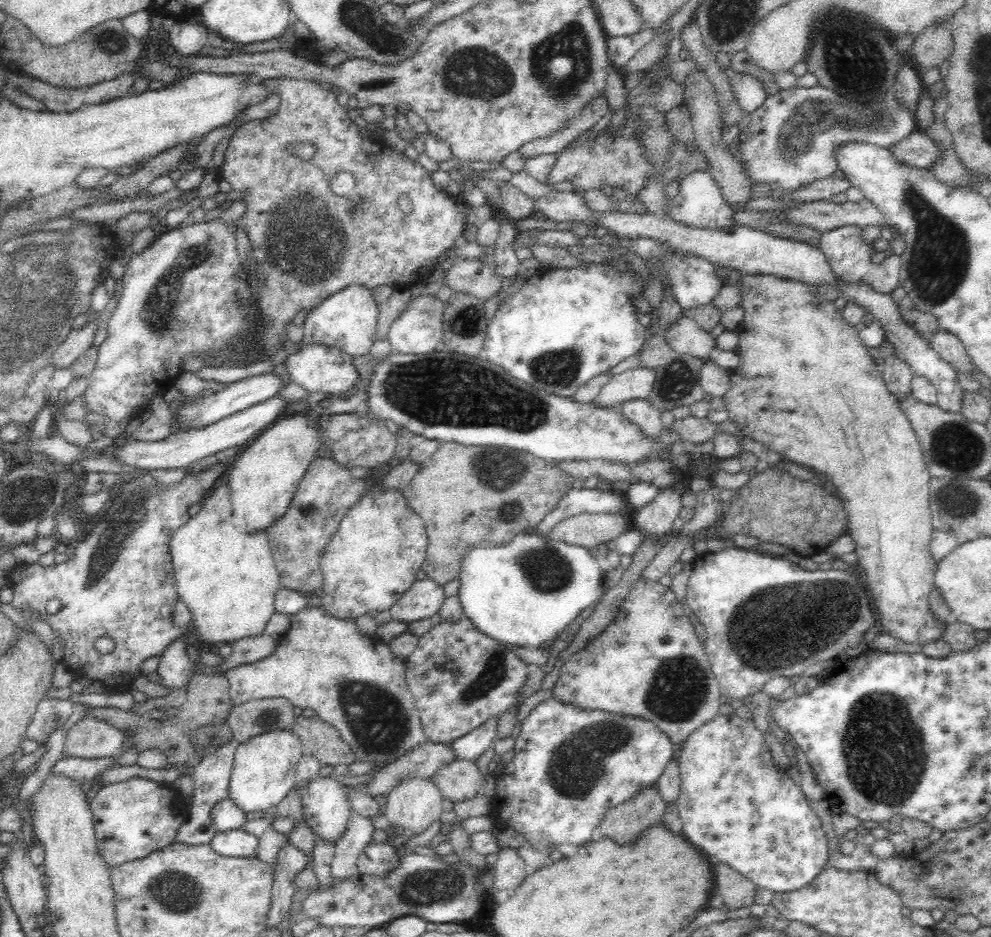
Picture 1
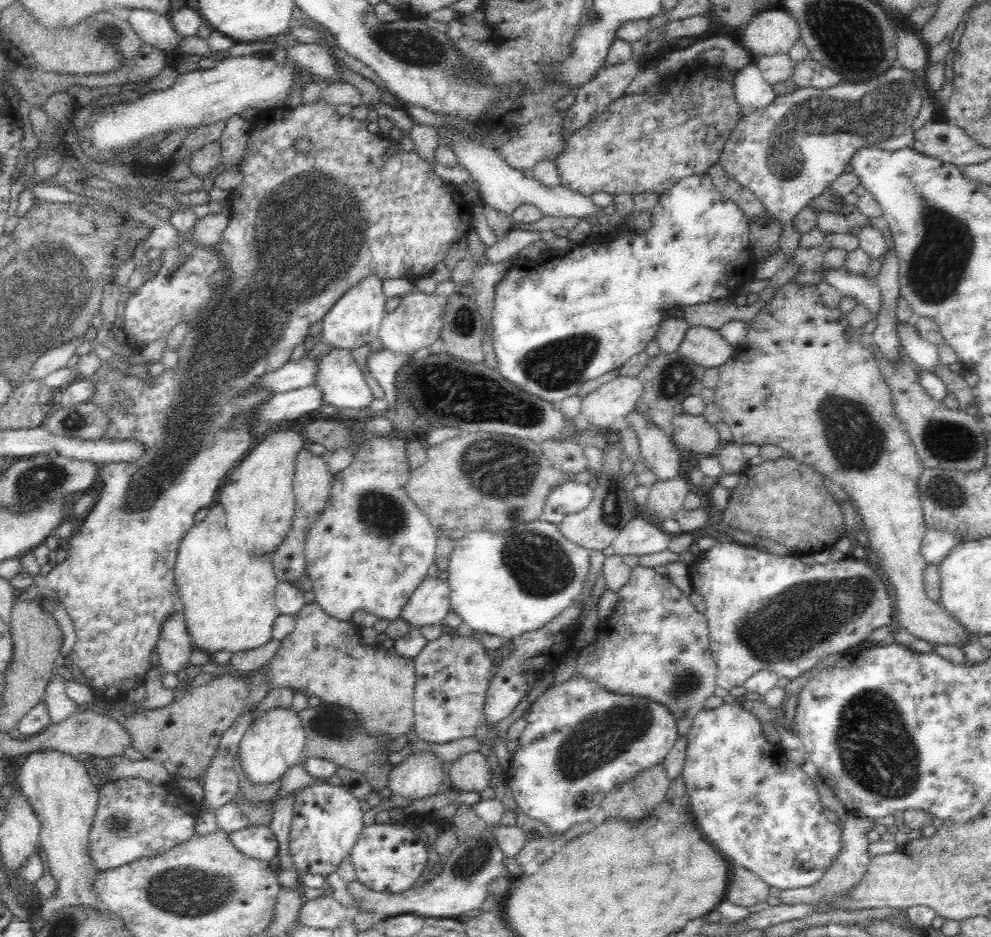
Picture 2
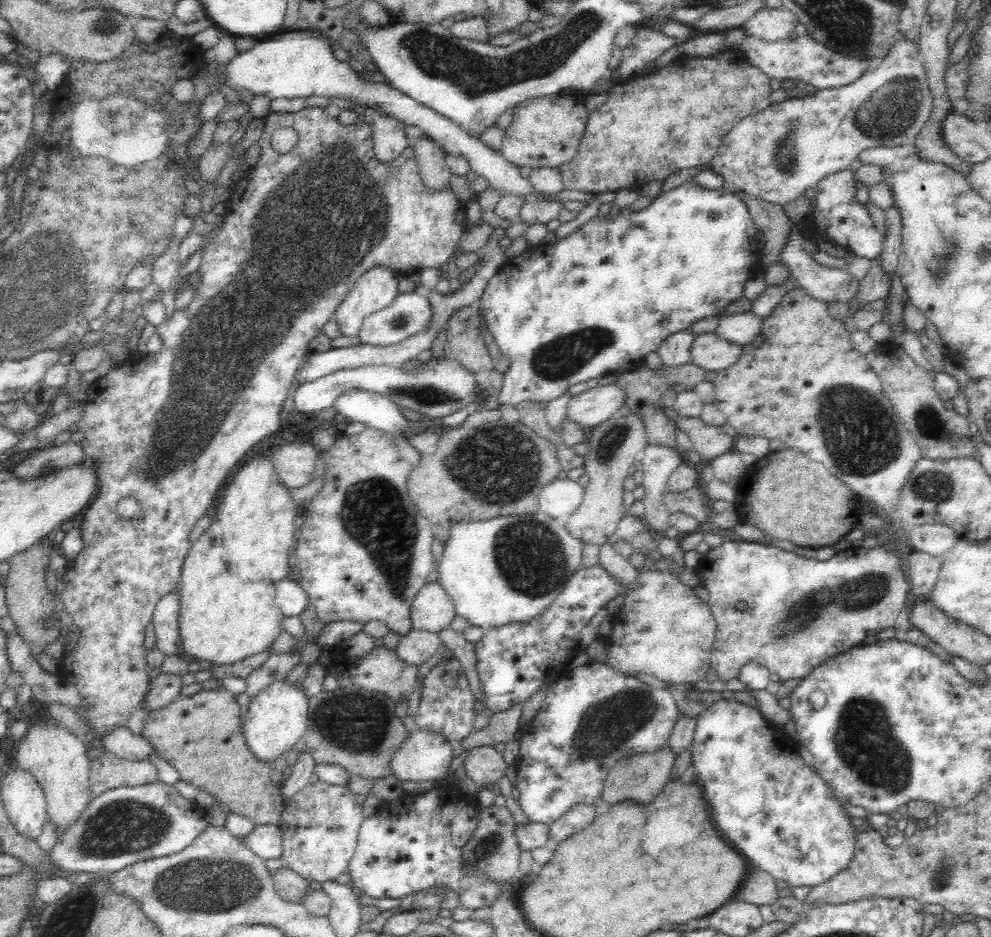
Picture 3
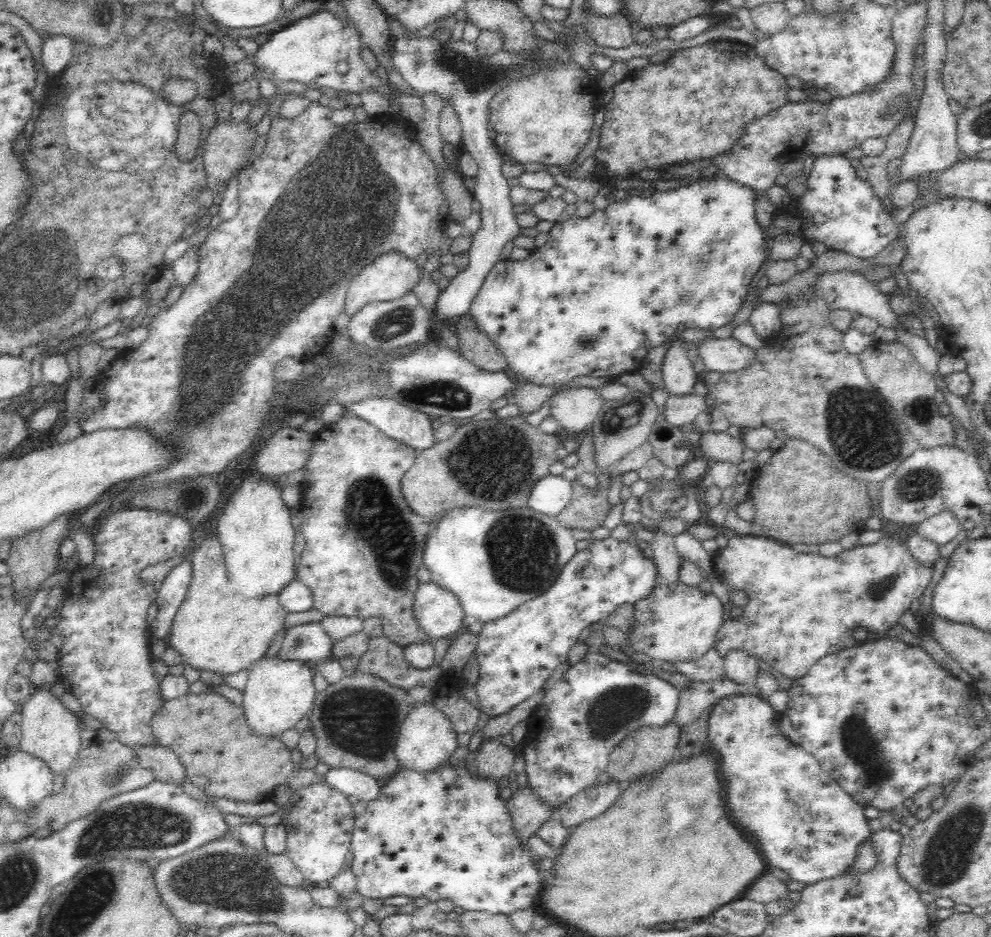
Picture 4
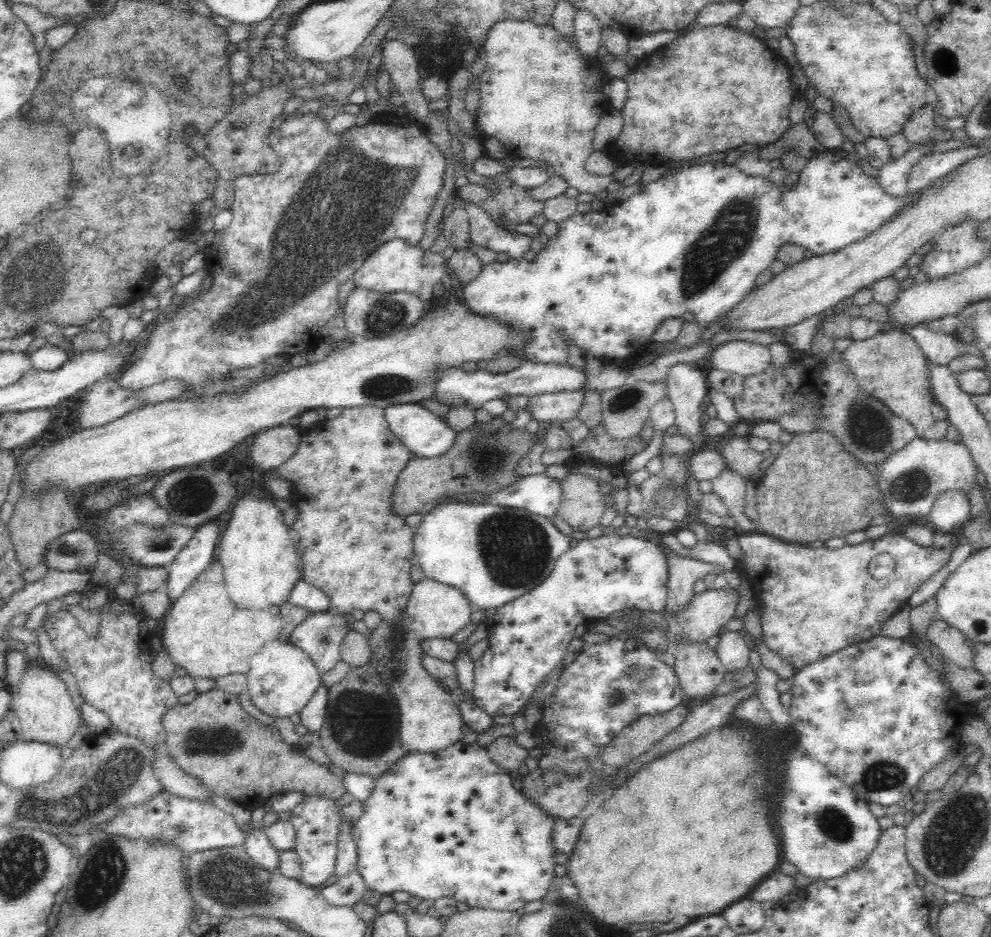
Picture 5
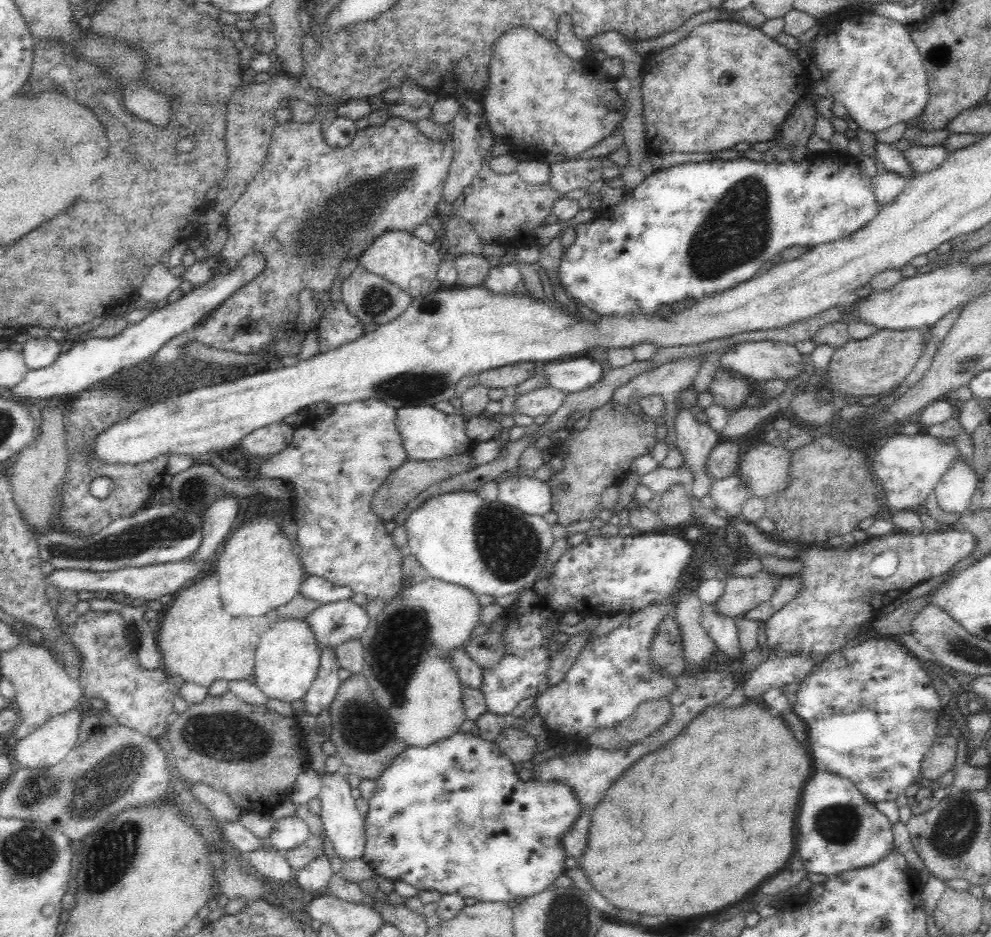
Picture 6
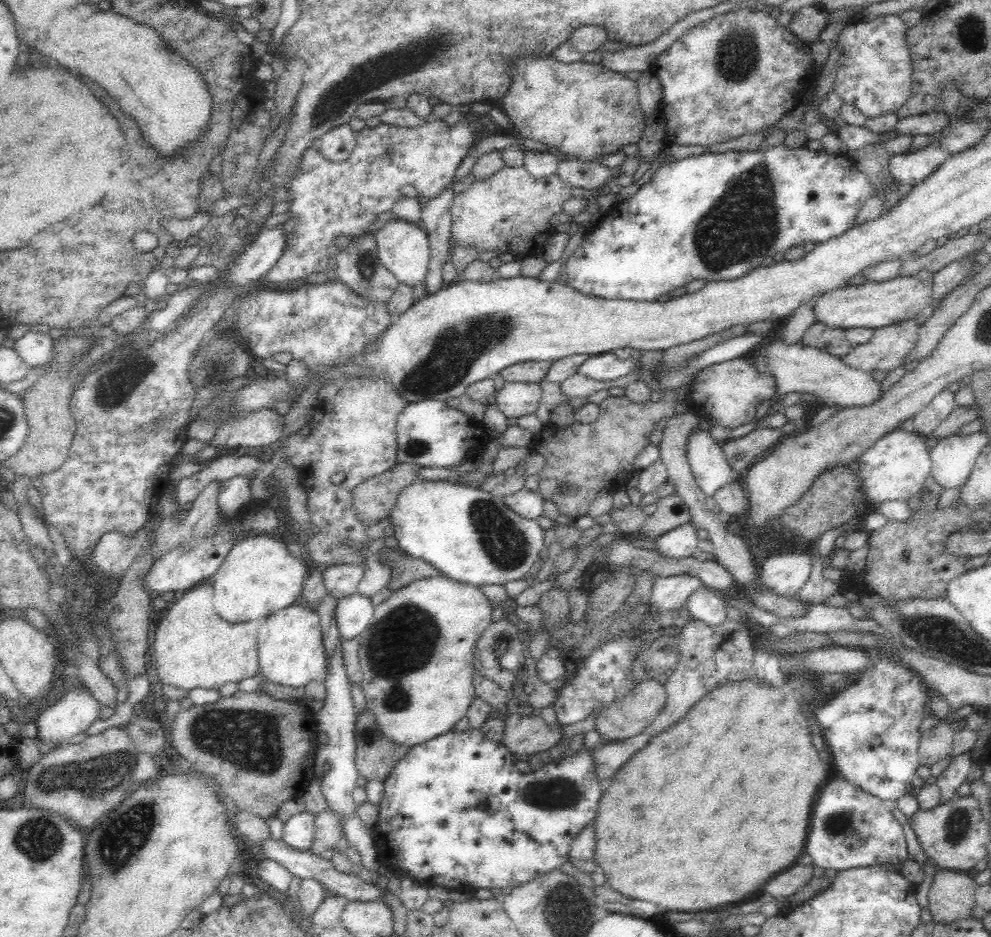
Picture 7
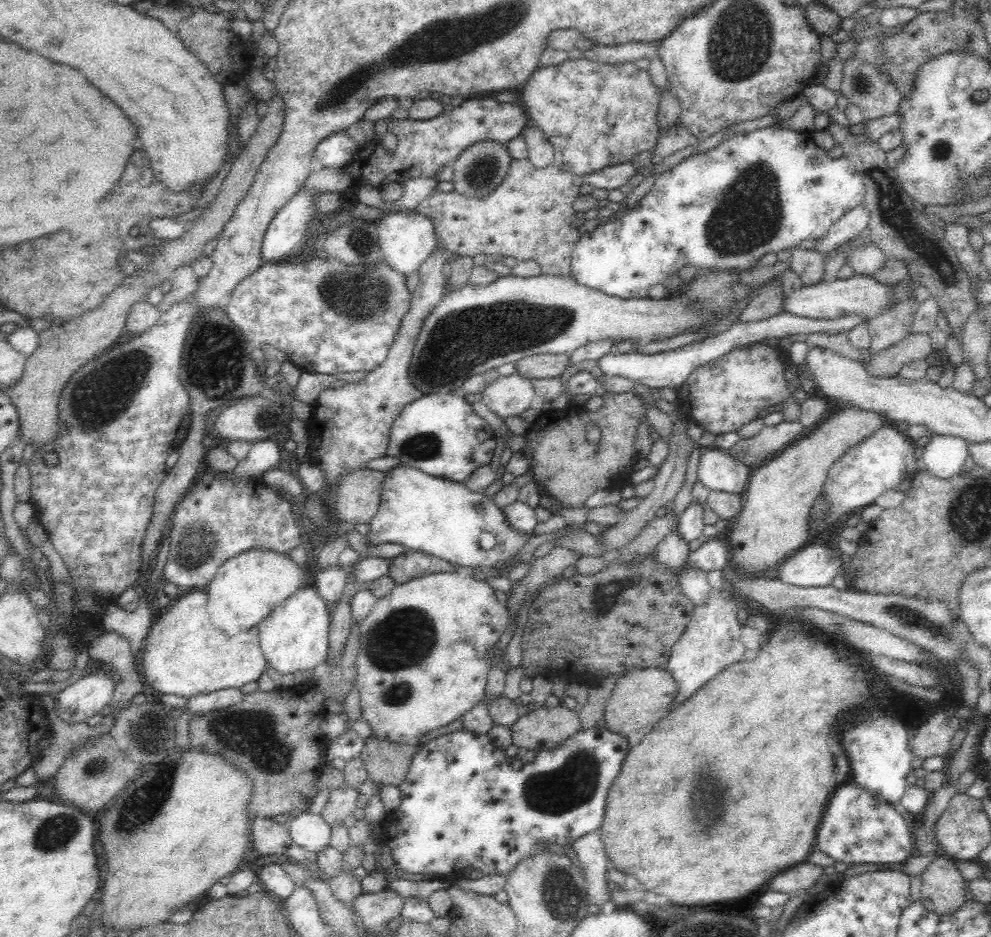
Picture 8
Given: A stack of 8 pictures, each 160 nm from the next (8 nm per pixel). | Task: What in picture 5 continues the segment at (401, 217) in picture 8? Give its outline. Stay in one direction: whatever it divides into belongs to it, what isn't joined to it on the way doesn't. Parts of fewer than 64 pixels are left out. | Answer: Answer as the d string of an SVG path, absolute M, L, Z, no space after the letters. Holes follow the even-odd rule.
M395 238L381 244L372 256L362 263L352 280L355 288L366 288L381 294L408 292L429 303L435 299L433 286L441 282L442 277L448 273L451 273L448 260L442 257L442 253L421 250L418 245L408 245L402 239Z

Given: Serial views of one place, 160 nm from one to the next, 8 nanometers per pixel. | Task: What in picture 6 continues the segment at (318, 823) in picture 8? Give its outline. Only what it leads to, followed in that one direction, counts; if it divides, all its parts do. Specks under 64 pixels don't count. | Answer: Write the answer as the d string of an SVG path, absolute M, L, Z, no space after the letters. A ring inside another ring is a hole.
M288 816L275 822L268 840L276 850L286 851L296 848L310 836L308 826L300 818Z

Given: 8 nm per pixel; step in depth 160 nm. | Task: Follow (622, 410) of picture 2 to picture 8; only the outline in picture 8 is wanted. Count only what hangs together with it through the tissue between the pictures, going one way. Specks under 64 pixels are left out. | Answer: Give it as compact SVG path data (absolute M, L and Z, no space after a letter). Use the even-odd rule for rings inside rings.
M514 372L508 376L499 375L482 392L482 400L494 414L502 420L514 416L531 417L535 414L535 390L530 379L524 378Z

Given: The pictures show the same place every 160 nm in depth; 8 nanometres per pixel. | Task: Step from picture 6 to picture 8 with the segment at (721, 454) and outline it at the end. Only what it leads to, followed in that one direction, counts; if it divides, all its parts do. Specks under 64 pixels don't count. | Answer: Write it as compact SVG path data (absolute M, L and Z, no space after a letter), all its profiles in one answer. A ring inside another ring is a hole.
M782 422L776 426L765 426L756 435L749 438L738 438L728 454L734 461L740 461L750 467L756 467L758 458L776 454L790 442L804 436L807 429L800 422Z

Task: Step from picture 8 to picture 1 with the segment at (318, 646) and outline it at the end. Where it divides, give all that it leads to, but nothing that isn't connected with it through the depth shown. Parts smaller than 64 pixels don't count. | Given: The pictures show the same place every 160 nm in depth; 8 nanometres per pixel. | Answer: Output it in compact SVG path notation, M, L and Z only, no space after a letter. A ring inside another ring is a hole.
M271 730L240 743L233 759L228 798L242 813L270 812L298 782L295 773L303 755L301 740L291 730Z

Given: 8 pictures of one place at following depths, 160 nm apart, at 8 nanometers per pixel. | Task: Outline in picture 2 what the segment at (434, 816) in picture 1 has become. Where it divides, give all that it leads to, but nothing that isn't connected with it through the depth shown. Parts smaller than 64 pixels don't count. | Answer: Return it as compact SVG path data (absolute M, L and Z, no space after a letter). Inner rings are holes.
M421 752L408 756L392 768L387 788L393 796L411 802L430 798L442 792L442 766L434 753Z

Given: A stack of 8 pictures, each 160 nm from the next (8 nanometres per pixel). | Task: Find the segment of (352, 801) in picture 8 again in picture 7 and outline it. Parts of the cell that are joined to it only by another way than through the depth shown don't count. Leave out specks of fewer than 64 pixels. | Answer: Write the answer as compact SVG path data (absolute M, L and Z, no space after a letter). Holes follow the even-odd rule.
M330 809L323 810L315 816L314 841L308 851L312 855L320 855L334 844L338 844L342 838L341 816Z

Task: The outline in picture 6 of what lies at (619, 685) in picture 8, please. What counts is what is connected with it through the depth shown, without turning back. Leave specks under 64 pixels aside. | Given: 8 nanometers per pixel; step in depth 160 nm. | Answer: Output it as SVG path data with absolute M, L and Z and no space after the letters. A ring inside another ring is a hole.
M669 699L651 700L639 704L626 720L616 726L593 732L588 736L585 746L606 750L630 748L663 727L672 713L673 706Z

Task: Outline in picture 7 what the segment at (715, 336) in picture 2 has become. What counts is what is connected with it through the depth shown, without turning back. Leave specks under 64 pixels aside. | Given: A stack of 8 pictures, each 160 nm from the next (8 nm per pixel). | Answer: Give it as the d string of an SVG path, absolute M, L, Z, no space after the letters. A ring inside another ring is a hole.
M782 341L770 342L762 345L758 354L754 356L756 361L761 357L764 357L767 363L769 368L767 372L776 379L776 386L781 395L788 392L810 392L829 406L840 404L840 406L854 407L872 404L883 393L880 390L880 383L868 373L852 368L842 359L831 356L818 348L804 344L788 345Z

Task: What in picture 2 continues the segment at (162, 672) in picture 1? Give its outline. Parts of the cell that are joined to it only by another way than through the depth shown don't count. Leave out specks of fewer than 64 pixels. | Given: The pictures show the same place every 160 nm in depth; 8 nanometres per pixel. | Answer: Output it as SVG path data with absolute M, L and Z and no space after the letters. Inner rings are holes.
M184 613L171 614L162 625L156 645L162 671L166 674L177 674L186 668L193 649Z

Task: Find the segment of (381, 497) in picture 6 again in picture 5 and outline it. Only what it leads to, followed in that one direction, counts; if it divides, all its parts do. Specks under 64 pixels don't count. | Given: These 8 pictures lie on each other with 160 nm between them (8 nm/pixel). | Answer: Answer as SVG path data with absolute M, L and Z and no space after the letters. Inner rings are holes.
M482 423L458 431L454 444L444 454L432 458L413 456L408 461L398 475L393 490L392 510L394 514L406 517L419 512L427 502L440 500L440 496L450 496L450 500L470 499L462 498L470 492L472 496L476 496L476 492L482 496L492 496L524 477L515 470L538 443L540 440L534 434L530 434L525 428L515 429L510 423L506 423L498 431L488 431Z

